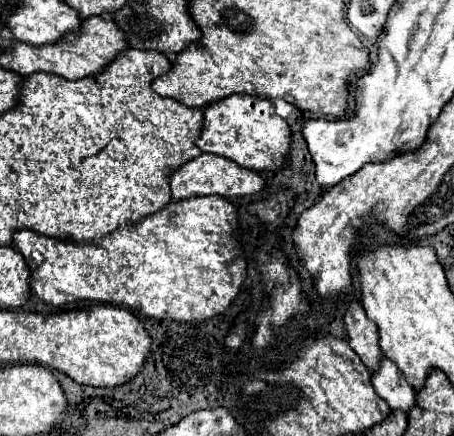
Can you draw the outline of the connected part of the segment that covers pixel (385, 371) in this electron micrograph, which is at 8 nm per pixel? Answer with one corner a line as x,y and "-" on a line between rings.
387,357
381,361
379,371
373,373
371,383
373,383
375,391
387,401
387,405
391,409
401,409
405,413
409,413
409,409
413,409
417,393
407,383
407,379
399,371
399,367
393,361
389,361

